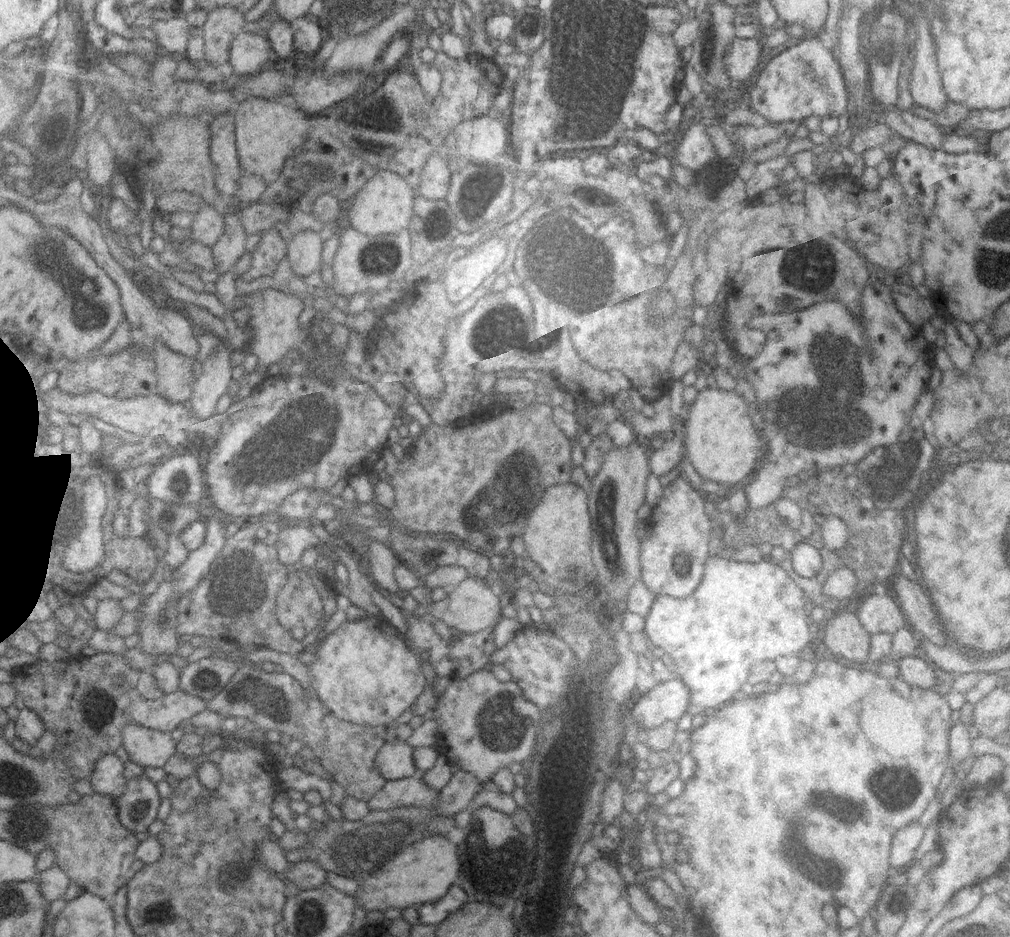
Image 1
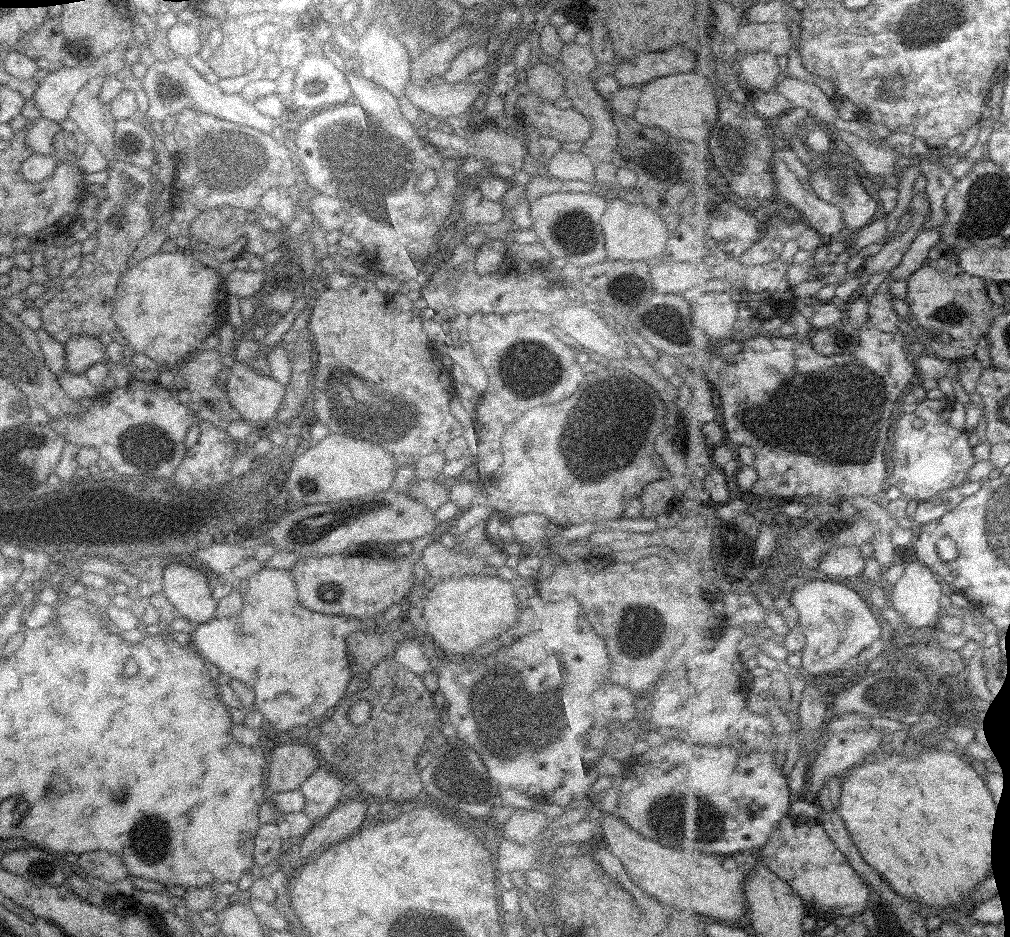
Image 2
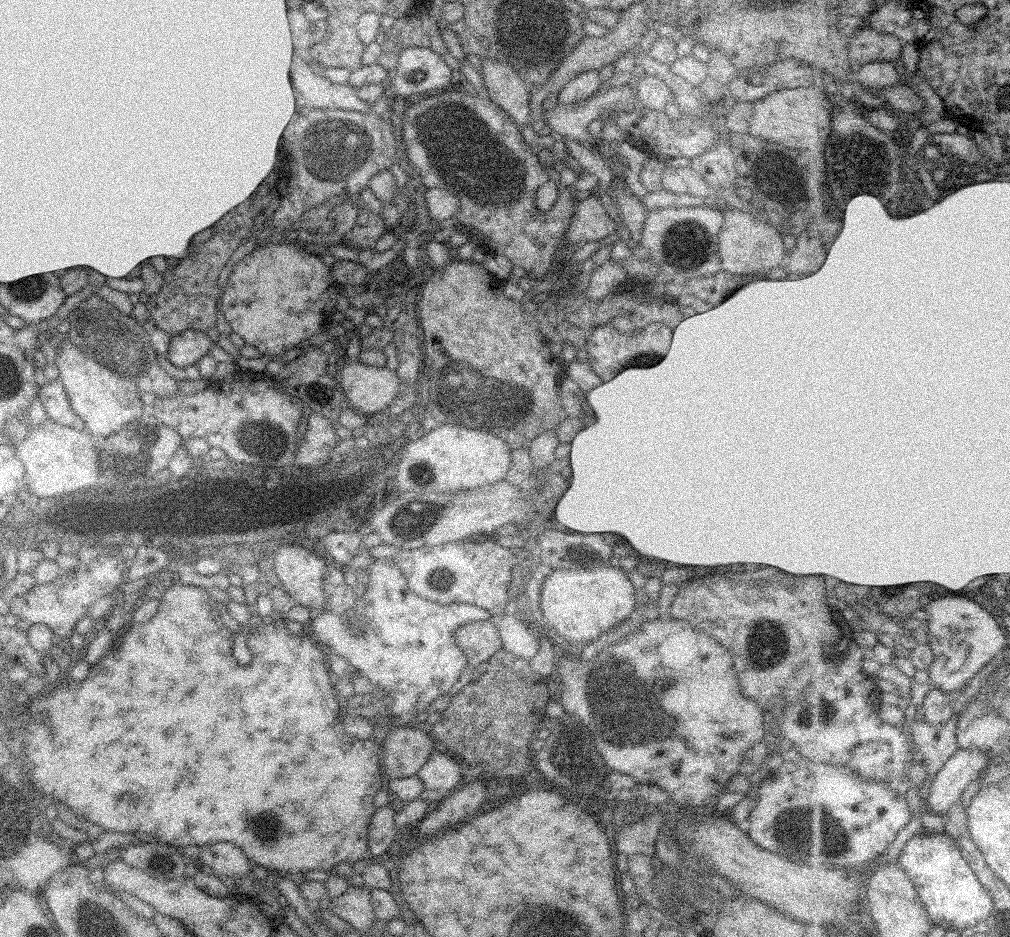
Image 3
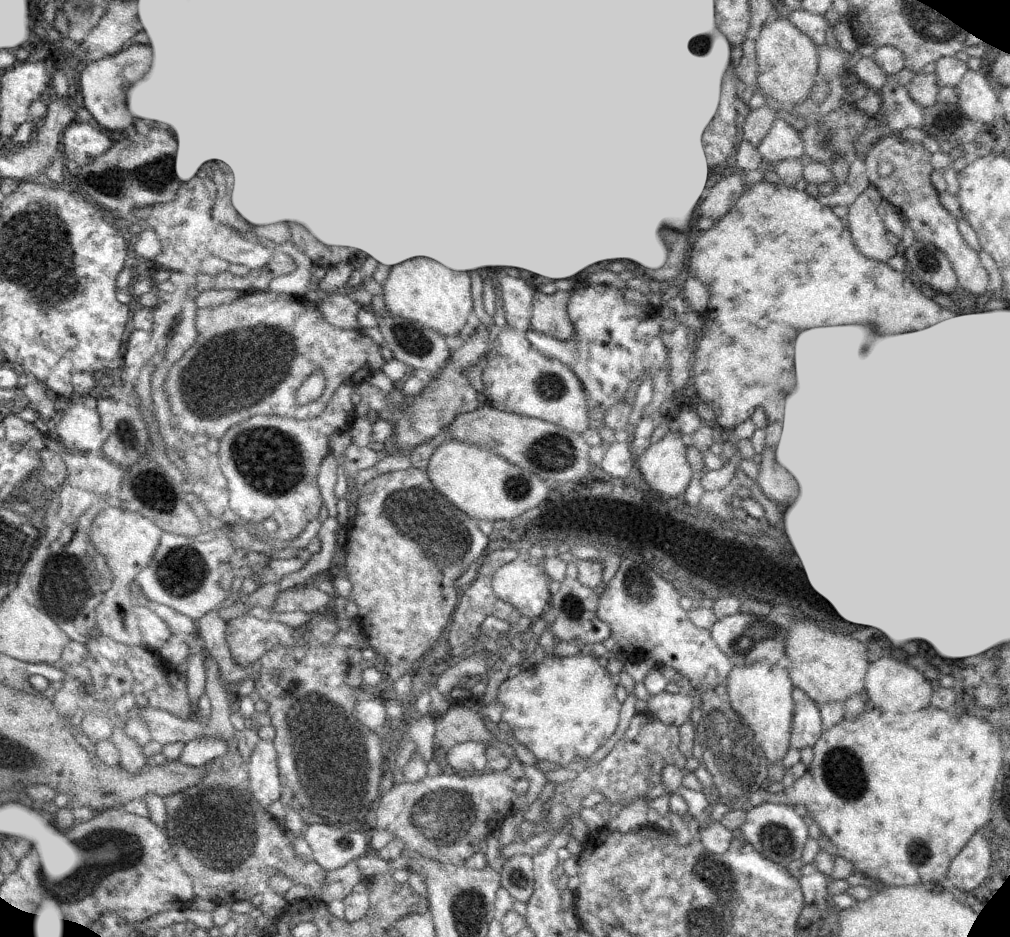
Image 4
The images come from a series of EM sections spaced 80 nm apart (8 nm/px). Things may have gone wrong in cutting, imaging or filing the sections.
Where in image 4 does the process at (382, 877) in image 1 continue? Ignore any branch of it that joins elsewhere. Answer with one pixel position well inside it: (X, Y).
(761, 693)

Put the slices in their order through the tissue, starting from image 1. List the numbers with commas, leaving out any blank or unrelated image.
1, 2, 3, 4

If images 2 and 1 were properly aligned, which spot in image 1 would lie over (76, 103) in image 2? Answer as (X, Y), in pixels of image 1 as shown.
(154, 724)

